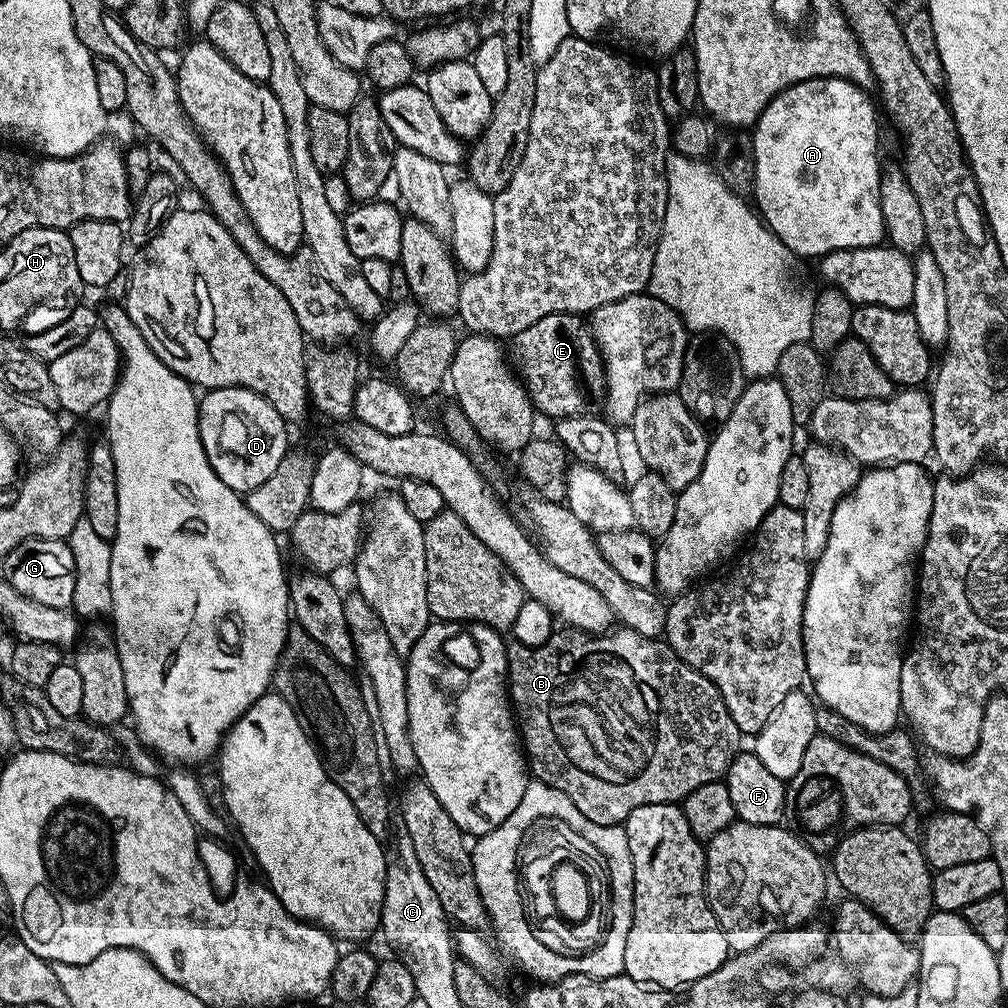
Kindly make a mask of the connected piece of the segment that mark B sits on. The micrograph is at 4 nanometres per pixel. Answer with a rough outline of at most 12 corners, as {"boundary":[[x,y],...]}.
{"boundary":[[623,626],[507,645],[528,767],[590,822],[727,777],[714,682]]}

